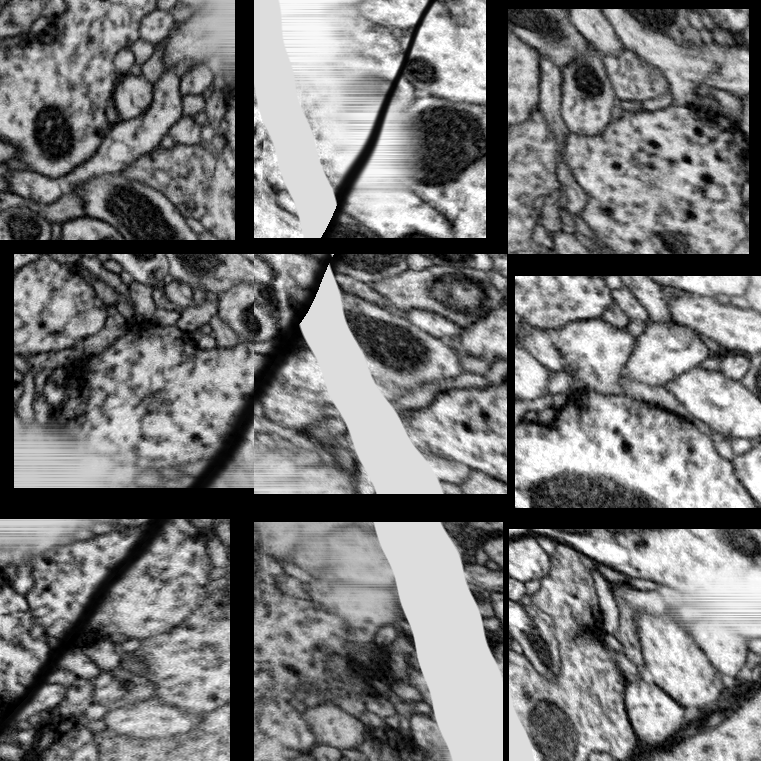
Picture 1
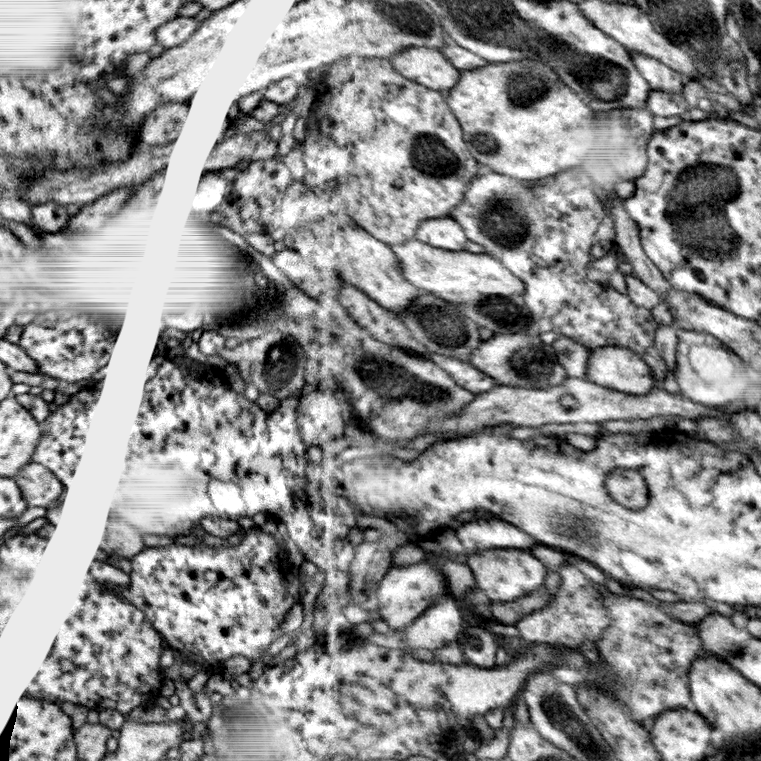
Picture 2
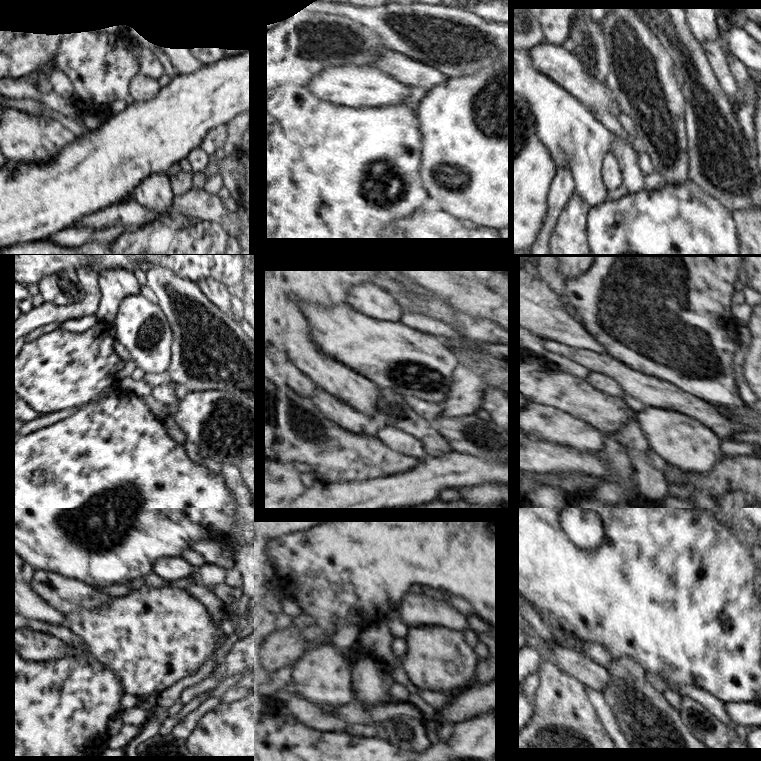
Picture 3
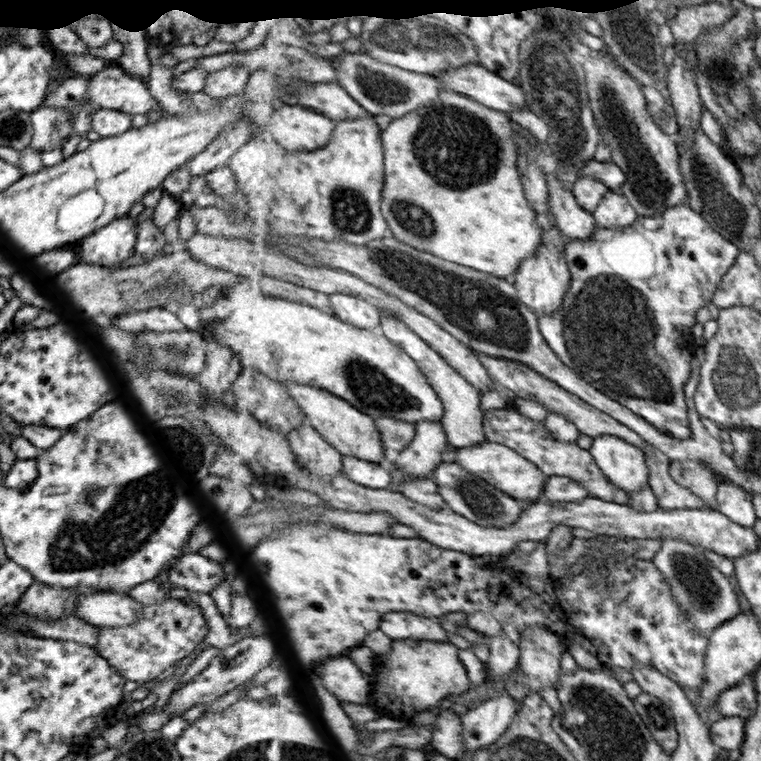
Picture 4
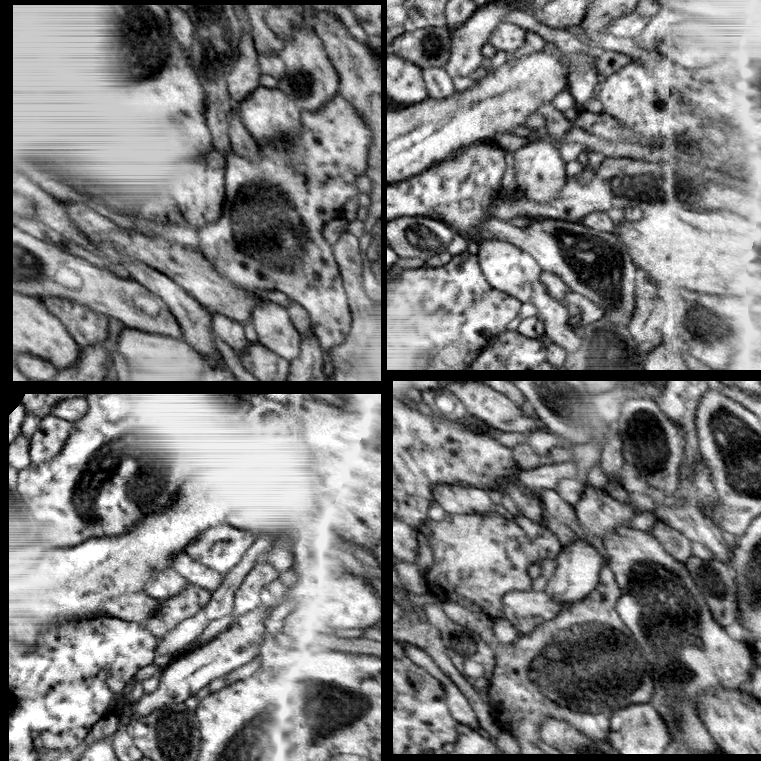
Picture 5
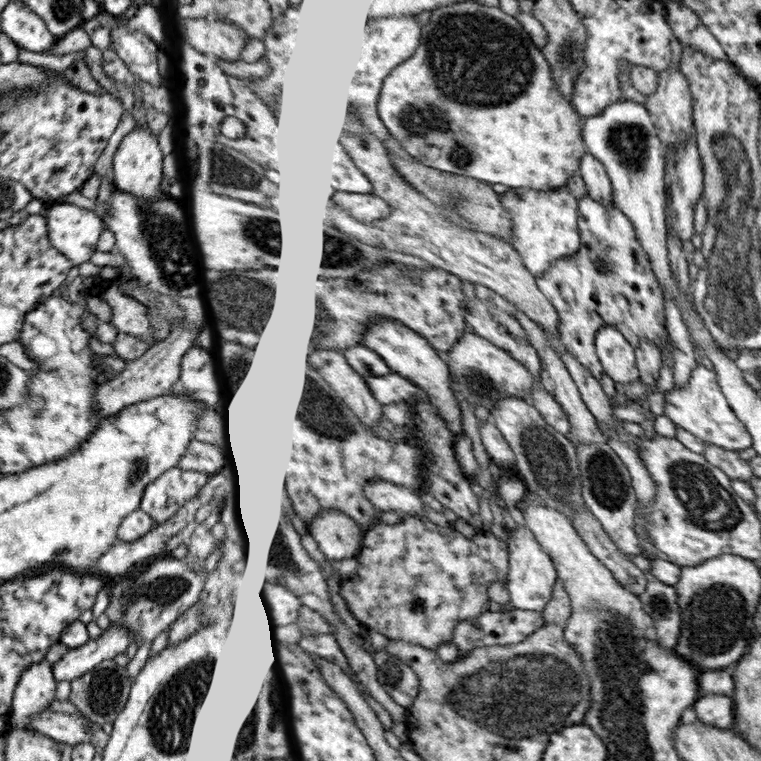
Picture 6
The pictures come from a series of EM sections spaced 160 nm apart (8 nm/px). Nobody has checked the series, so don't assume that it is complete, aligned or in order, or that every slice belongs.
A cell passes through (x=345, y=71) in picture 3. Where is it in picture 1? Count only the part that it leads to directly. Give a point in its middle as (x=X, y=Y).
(x=403, y=10)

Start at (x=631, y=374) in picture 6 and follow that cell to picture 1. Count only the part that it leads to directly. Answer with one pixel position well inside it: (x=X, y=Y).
(x=665, y=351)

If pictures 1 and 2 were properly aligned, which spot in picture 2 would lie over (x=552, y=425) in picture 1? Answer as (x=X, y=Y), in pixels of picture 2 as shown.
(x=578, y=442)

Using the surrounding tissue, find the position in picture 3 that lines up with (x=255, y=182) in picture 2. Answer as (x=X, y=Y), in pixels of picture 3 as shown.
(x=198, y=239)

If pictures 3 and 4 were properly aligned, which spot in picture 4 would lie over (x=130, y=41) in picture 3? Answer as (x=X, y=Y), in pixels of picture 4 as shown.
(x=110, y=75)

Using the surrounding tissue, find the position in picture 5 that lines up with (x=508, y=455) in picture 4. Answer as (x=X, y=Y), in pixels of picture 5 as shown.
(x=177, y=343)

